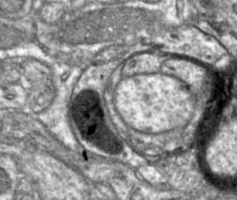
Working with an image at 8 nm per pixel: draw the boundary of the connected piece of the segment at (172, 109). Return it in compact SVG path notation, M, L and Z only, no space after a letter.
M159 73L123 77L114 92L114 105L122 120L131 128L158 134L184 127L195 109L195 97L178 78Z

